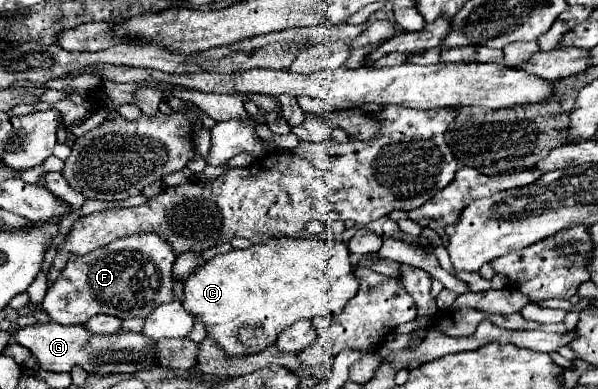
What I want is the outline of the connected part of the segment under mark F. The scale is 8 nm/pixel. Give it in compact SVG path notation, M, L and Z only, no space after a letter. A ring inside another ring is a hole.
M137 233L117 239L83 257L73 257L61 271L59 279L49 287L43 309L55 323L81 325L97 313L115 315L119 319L147 317L161 303L175 301L173 263L177 255L171 245L157 233Z

